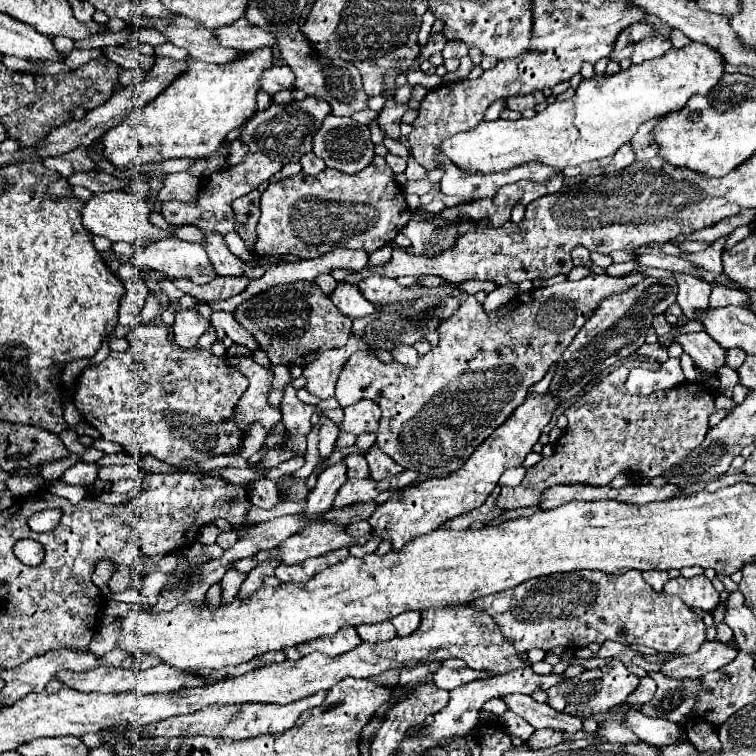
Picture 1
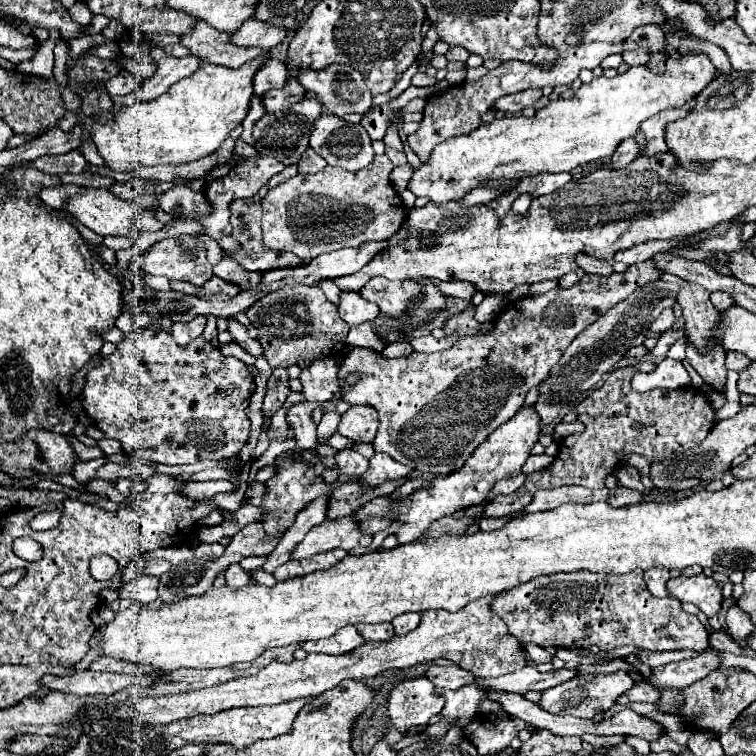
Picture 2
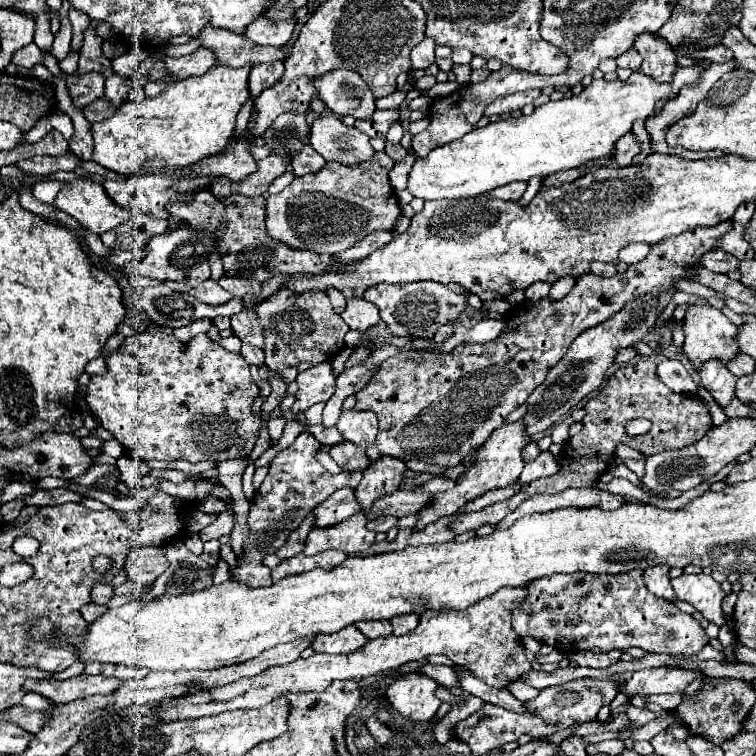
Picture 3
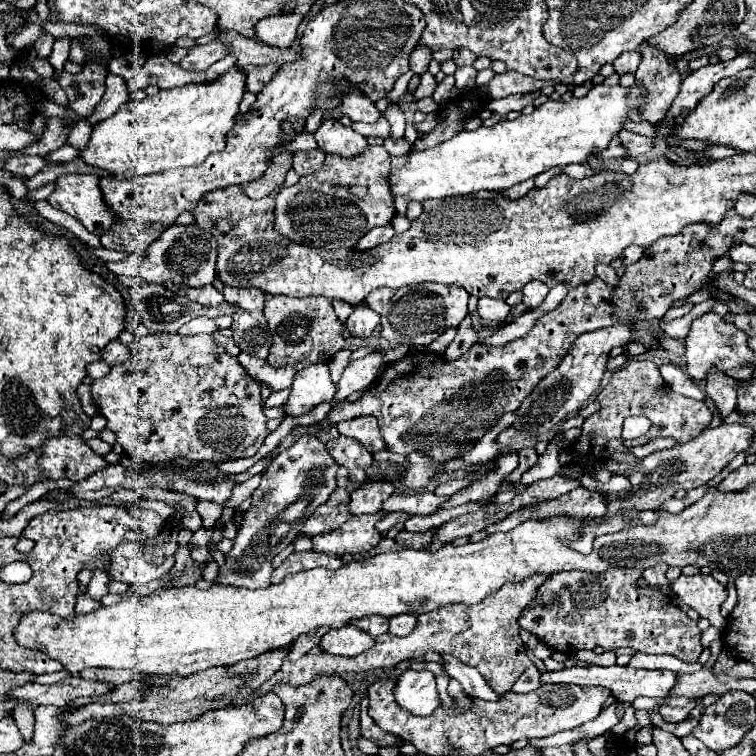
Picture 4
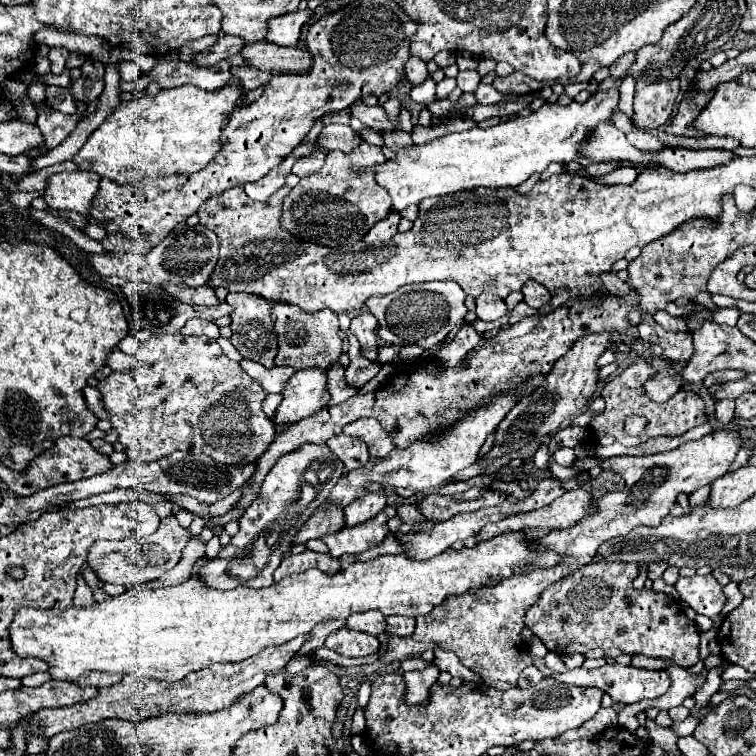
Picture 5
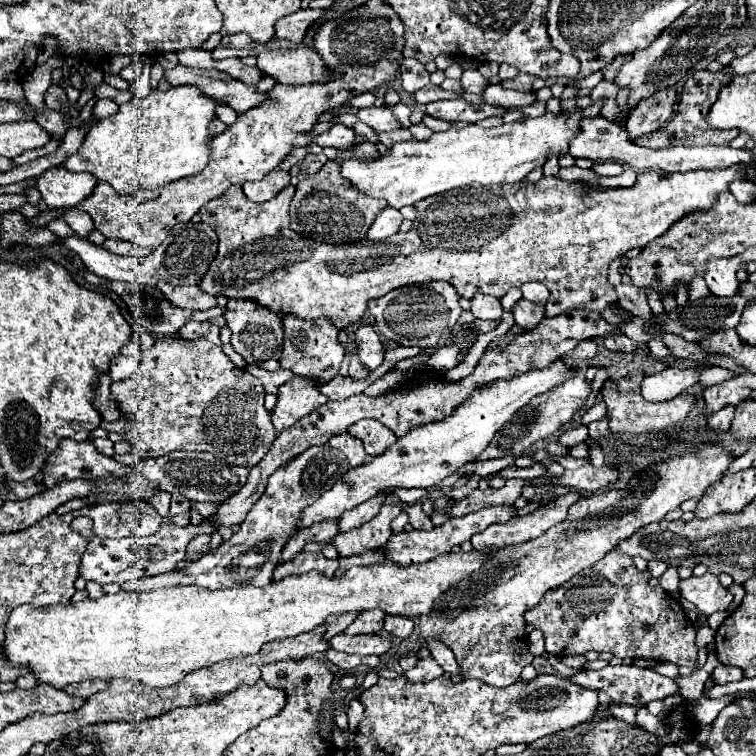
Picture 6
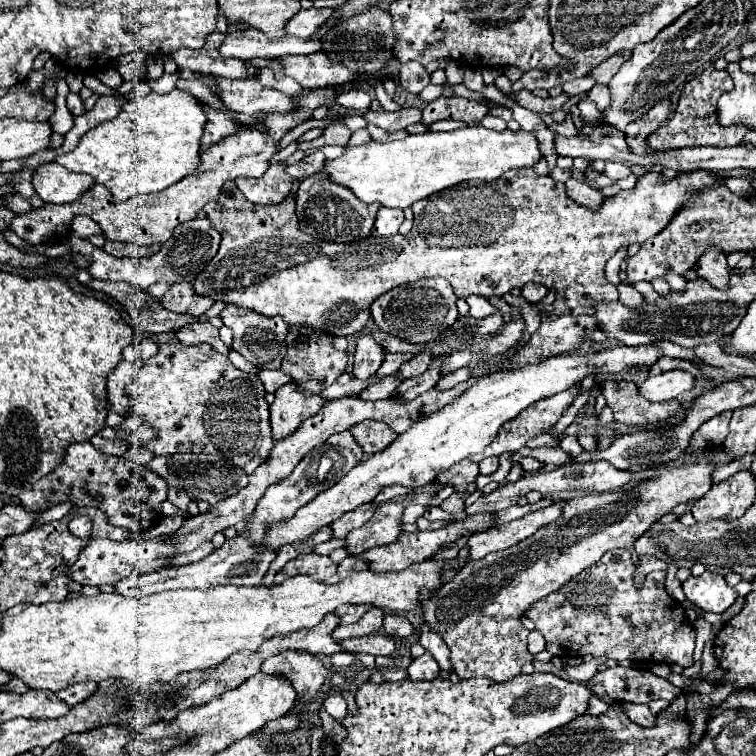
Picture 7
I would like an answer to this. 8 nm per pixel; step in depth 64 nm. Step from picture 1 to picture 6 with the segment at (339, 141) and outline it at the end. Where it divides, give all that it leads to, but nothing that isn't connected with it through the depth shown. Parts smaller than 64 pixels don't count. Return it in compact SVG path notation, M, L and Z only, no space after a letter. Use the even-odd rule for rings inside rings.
M334 124L330 130L326 130L324 134L320 136L314 136L312 143L326 148L326 146L332 146L332 148L350 148L352 146L352 140L354 140L354 130L344 126L344 124Z

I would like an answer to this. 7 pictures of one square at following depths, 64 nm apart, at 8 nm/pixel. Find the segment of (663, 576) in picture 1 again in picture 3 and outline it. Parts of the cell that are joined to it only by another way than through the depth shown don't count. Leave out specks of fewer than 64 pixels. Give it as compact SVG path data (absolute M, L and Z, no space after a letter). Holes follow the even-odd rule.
M664 564L660 566L652 566L648 570L644 570L644 584L646 588L666 600L674 600L674 590L670 586L670 578L668 578L668 568Z

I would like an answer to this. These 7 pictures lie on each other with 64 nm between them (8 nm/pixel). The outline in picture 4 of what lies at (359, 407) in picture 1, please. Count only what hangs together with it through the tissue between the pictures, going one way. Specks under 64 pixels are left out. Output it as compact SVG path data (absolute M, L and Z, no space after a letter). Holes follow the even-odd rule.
M360 416L354 420L346 420L344 424L338 424L338 432L342 436L348 436L348 438L362 442L368 452L386 450L384 438L382 438L380 428L378 428L378 420L372 416Z

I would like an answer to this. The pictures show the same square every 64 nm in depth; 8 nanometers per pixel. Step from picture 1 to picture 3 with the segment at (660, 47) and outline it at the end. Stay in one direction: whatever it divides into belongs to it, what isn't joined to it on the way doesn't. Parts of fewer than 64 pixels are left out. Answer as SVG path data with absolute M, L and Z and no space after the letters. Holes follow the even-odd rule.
M628 50L628 52L624 52L624 56L618 56L616 58L616 64L618 64L618 68L630 68L630 70L636 70L638 66L640 66L640 62L642 62L642 56L640 56L640 52L638 50Z

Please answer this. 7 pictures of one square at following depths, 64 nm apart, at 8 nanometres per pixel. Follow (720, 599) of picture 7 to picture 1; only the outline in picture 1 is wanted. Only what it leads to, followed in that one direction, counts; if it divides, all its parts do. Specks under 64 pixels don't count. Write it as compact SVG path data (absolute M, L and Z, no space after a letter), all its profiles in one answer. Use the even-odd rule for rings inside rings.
M678 576L664 584L664 592L678 596L690 608L700 608L704 612L714 612L720 604L720 594L706 576Z

